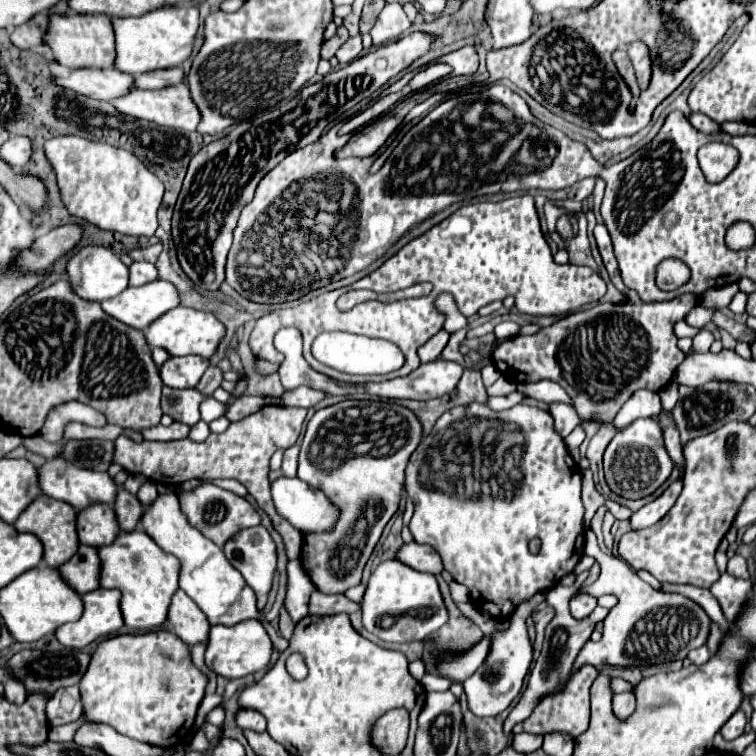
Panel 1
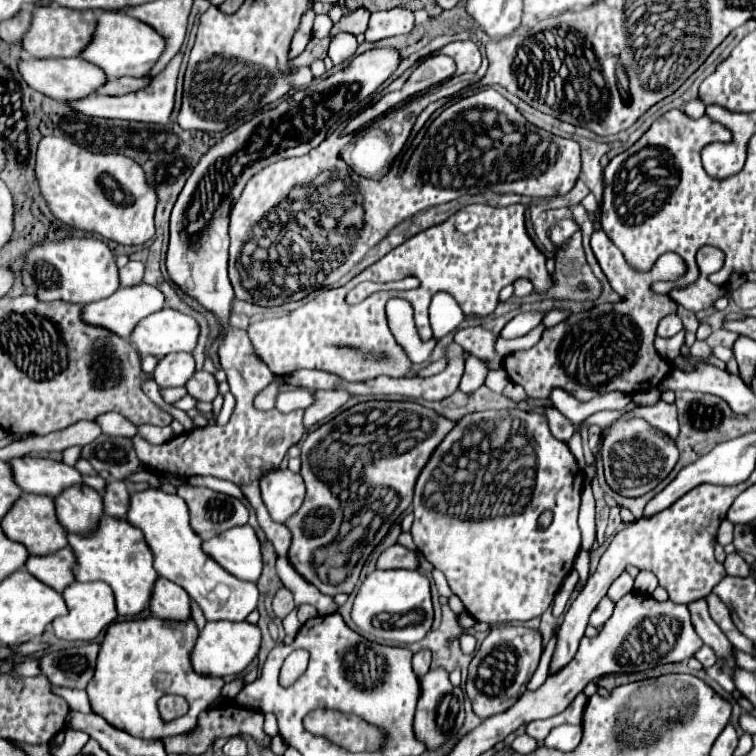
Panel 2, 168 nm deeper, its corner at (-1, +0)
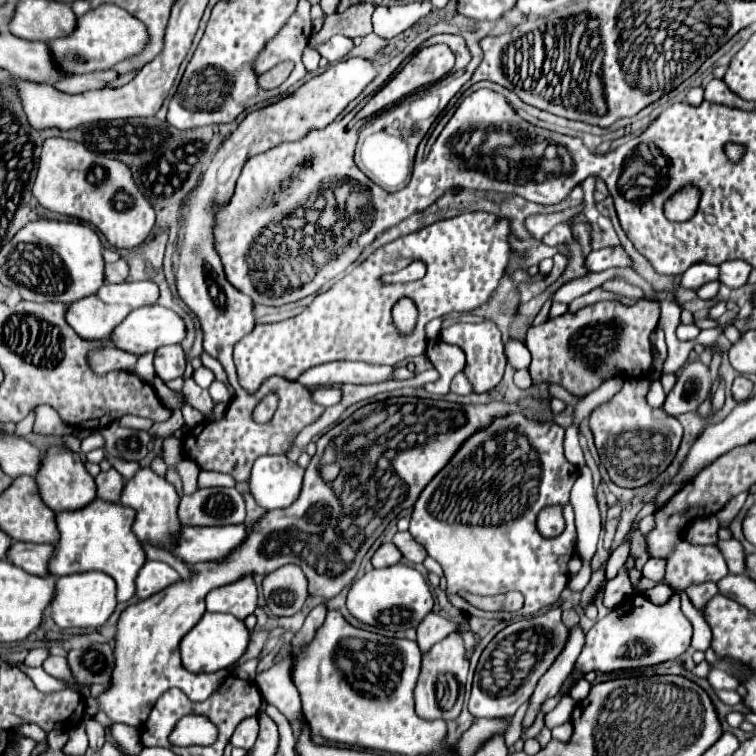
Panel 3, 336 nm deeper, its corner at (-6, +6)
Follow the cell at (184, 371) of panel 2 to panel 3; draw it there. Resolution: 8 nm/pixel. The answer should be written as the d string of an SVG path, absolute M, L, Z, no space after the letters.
M162 346L154 352L154 370L156 376L162 378L164 382L174 380L184 374L184 350L182 346Z

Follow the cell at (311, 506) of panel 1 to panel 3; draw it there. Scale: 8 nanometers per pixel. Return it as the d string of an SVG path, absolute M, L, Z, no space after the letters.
M260 456L250 472L250 494L264 510L290 506L302 488L304 470L286 456Z

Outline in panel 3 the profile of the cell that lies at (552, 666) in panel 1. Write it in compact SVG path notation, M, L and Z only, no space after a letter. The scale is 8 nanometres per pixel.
M628 556L626 564L618 570L616 578L608 580L606 586L604 586L604 606L614 610L618 606L622 606L634 592L632 592L632 584L630 584L630 578L628 578L628 572L630 568L634 568L634 556Z

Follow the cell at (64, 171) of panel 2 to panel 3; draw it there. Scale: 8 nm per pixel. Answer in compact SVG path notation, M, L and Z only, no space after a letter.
M48 138L44 142L32 194L44 208L96 226L110 246L118 250L140 246L154 226L154 210L136 188L130 168L118 160L94 154L74 140Z

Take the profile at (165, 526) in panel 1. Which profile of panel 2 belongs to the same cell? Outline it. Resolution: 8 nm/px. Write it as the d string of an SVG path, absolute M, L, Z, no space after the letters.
M147 488L131 496L131 506L127 520L141 528L149 548L155 554L155 568L163 578L177 582L187 590L187 594L199 604L207 620L231 620L241 622L249 612L257 608L257 586L237 580L223 566L219 566L205 550L201 548L203 540L195 534L189 524L189 508L185 500L177 494L167 494L159 488Z

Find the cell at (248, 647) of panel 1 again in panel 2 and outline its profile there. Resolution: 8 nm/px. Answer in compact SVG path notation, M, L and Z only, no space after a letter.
M207 622L199 632L199 640L191 652L193 670L203 676L237 676L241 674L259 654L261 630L249 622Z

